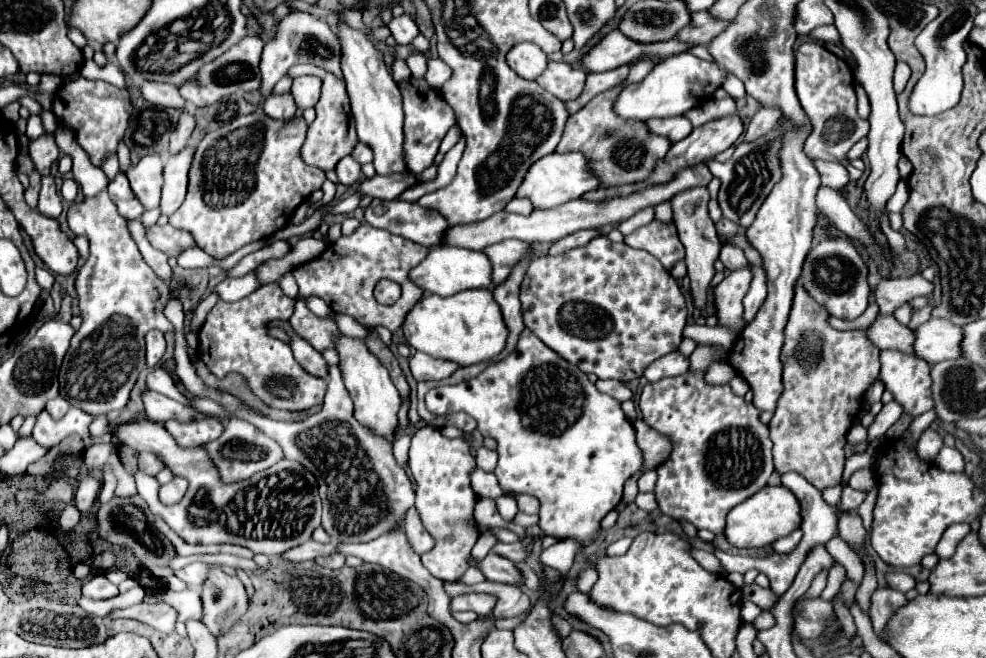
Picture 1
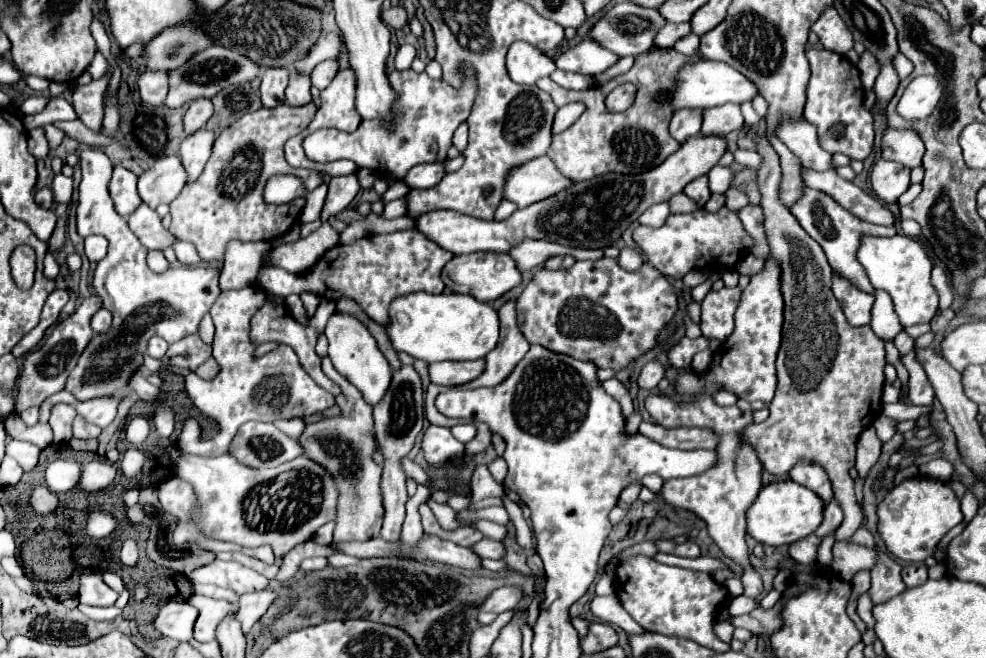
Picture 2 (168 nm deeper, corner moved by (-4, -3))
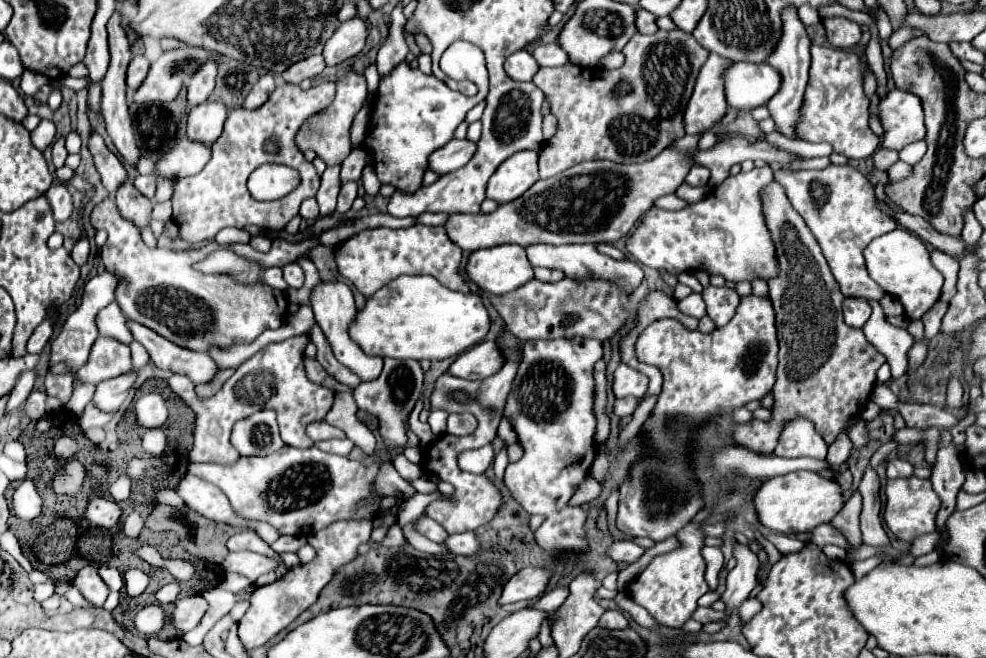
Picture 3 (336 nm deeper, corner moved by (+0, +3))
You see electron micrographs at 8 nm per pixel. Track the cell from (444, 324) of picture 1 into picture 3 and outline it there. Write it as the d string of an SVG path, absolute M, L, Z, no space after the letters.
M412 275L412 277L398 277L386 283L382 289L378 289L372 297L366 299L364 307L358 309L354 321L350 323L350 337L366 355L374 357L392 357L392 359L428 359L428 361L440 361L448 357L456 357L470 349L472 345L480 343L490 329L490 317L484 309L482 299L476 293L464 295L458 291L452 291L440 281L436 281L432 275Z

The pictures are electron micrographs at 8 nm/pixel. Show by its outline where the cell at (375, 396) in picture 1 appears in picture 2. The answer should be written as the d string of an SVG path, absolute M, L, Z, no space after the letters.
M334 313L326 325L326 337L330 343L328 357L334 365L334 369L342 377L346 377L356 389L360 389L360 393L368 405L372 405L372 407L378 405L390 387L392 369L390 369L386 357L382 355L382 351L376 347L376 341L368 333L368 329L358 319L350 317L350 315Z

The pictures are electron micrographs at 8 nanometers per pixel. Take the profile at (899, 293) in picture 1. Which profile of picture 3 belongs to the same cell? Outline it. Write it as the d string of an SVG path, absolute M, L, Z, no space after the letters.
M886 295L882 301L880 301L880 305L882 305L882 309L884 309L884 313L886 315L904 315L904 307L902 307L902 303L896 299L896 297L892 297L892 295Z

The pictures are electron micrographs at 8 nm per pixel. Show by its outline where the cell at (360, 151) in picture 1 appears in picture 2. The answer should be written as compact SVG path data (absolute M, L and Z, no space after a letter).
M392 71L388 75L390 85L398 93L396 109L400 117L396 119L392 131L380 133L378 121L362 121L354 133L344 133L338 129L318 129L304 139L304 151L312 161L328 163L336 159L350 159L358 167L368 167L376 173L388 171L398 179L404 173L420 163L438 163L446 159L446 151L452 145L452 133L460 123L468 119L472 97L476 95L474 81L460 89L450 87L446 81L434 81L426 73L408 71Z

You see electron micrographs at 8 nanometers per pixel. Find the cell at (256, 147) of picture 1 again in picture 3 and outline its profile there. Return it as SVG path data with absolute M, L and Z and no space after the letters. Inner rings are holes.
M332 81L314 85L308 91L304 91L300 85L282 83L274 89L270 99L258 111L230 111L224 131L214 143L212 159L206 163L206 167L198 175L176 181L176 189L172 195L172 205L174 205L172 221L178 225L180 235L188 243L200 243L206 239L214 239L214 235L224 227L242 229L244 225L260 225L274 231L284 229L288 221L298 215L300 203L306 197L316 195L320 187L320 175L316 173L314 165L306 161L302 151L296 147L294 137L308 117L324 111L334 101L334 95L336 95L336 83ZM272 135L276 135L280 143L280 151L274 155L264 151L264 139ZM264 163L280 163L296 169L300 173L300 185L282 199L256 201L250 195L246 183L250 173Z

